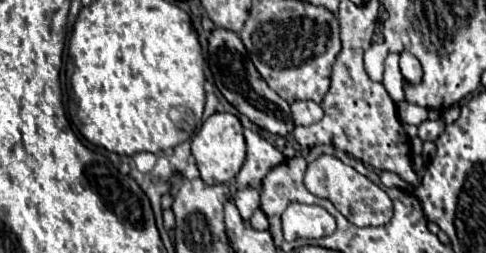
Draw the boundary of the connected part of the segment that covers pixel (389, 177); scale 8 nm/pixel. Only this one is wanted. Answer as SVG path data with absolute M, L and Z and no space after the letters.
M381 172L381 182L383 182L383 186L387 186L387 188L399 188L399 190L407 190L407 192L413 190L411 184L409 184L409 188L407 188L407 184L405 184L397 174L393 174L393 172Z

